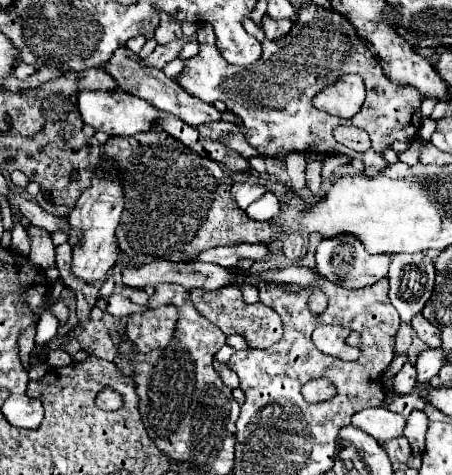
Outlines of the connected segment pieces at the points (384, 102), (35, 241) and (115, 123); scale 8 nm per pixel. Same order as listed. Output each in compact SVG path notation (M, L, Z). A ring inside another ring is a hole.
M307 1L299 7L297 19L291 31L281 39L267 39L261 27L245 19L243 27L249 35L259 39L263 47L261 59L249 67L229 65L221 51L217 49L217 37L213 25L201 23L197 29L197 39L201 41L201 51L197 57L187 61L185 71L179 75L177 83L191 95L205 103L223 101L229 111L237 113L245 123L245 139L265 157L283 159L289 153L343 153L349 151L345 145L333 139L333 125L355 125L371 135L371 149L361 153L359 159L365 165L365 175L381 175L389 165L383 153L393 145L393 141L413 141L421 127L421 103L423 97L411 85L395 85L383 73L377 55L369 53L367 43L357 35L353 23L333 9L325 9ZM341 73L357 73L363 77L367 87L367 99L357 115L351 119L327 115L313 107L315 95L335 85Z
M27 227L27 235L31 239L31 251L29 251L29 259L33 259L33 263L37 263L39 267L45 269L53 269L55 267L55 245L51 239L51 233L45 231L43 227Z
M79 89L77 107L79 107L83 123L91 125L95 131L105 131L109 135L135 135L139 131L149 131L159 117L159 111L151 103L145 103L143 99L137 99L135 95L125 91Z

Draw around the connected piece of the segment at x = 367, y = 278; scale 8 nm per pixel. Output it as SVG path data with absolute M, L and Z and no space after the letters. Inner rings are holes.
M337 235L337 237L321 239L321 243L315 251L315 261L317 261L317 271L321 271L321 275L325 275L329 281L333 281L341 287L361 289L361 287L369 287L369 285L377 283L379 279L383 279L387 275L391 255L369 255L365 251L365 245L355 235L351 235L351 237Z

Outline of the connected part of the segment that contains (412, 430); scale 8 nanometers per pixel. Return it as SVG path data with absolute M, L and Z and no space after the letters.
M423 411L411 413L411 415L407 417L407 427L405 427L405 433L403 433L403 435L409 439L413 455L421 455L421 453L423 453L427 425L429 425L429 419L427 419L427 415L425 415Z

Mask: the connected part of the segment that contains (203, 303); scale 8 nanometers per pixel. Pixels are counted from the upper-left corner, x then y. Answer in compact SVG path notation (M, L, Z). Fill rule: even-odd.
M215 289L215 291L193 291L191 293L191 301L195 305L195 309L207 317L209 321L213 321L217 327L221 327L221 331L225 331L225 335L231 333L239 333L243 335L253 349L267 349L273 343L277 343L283 335L283 323L279 319L279 315L263 305L263 303L245 303L241 297L241 289Z

